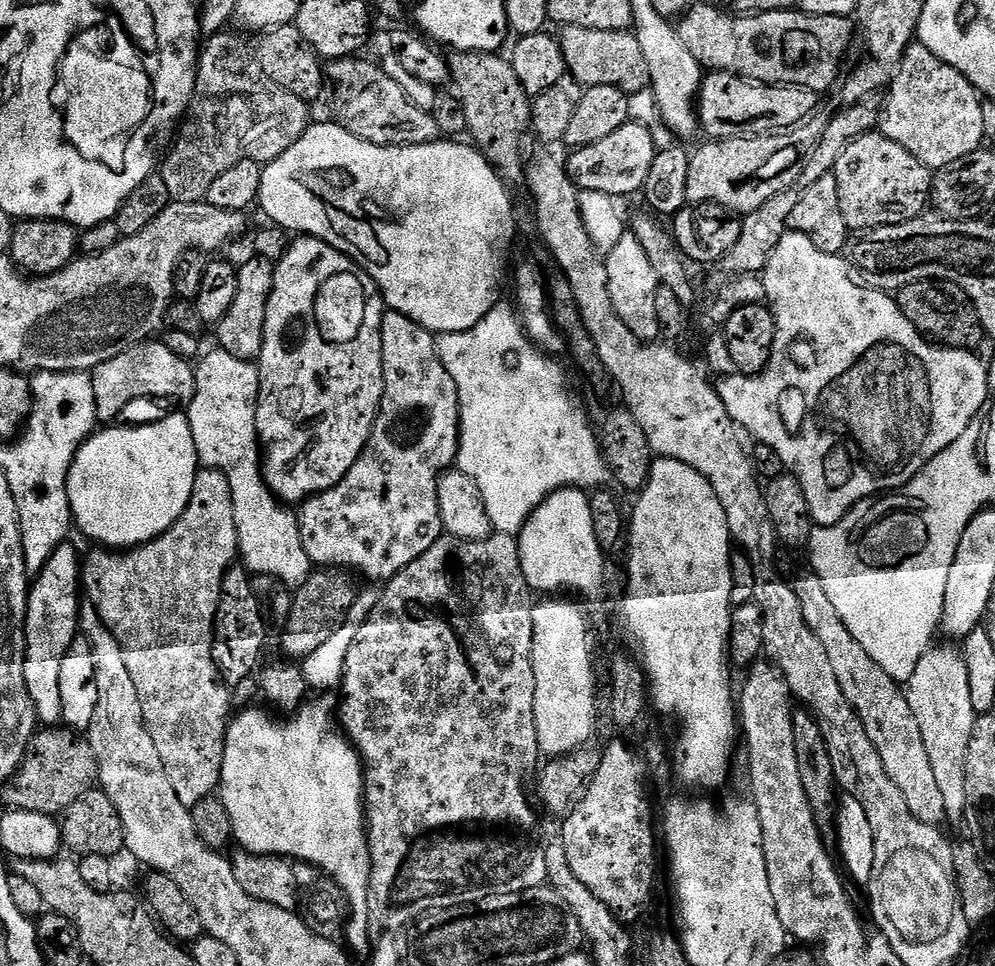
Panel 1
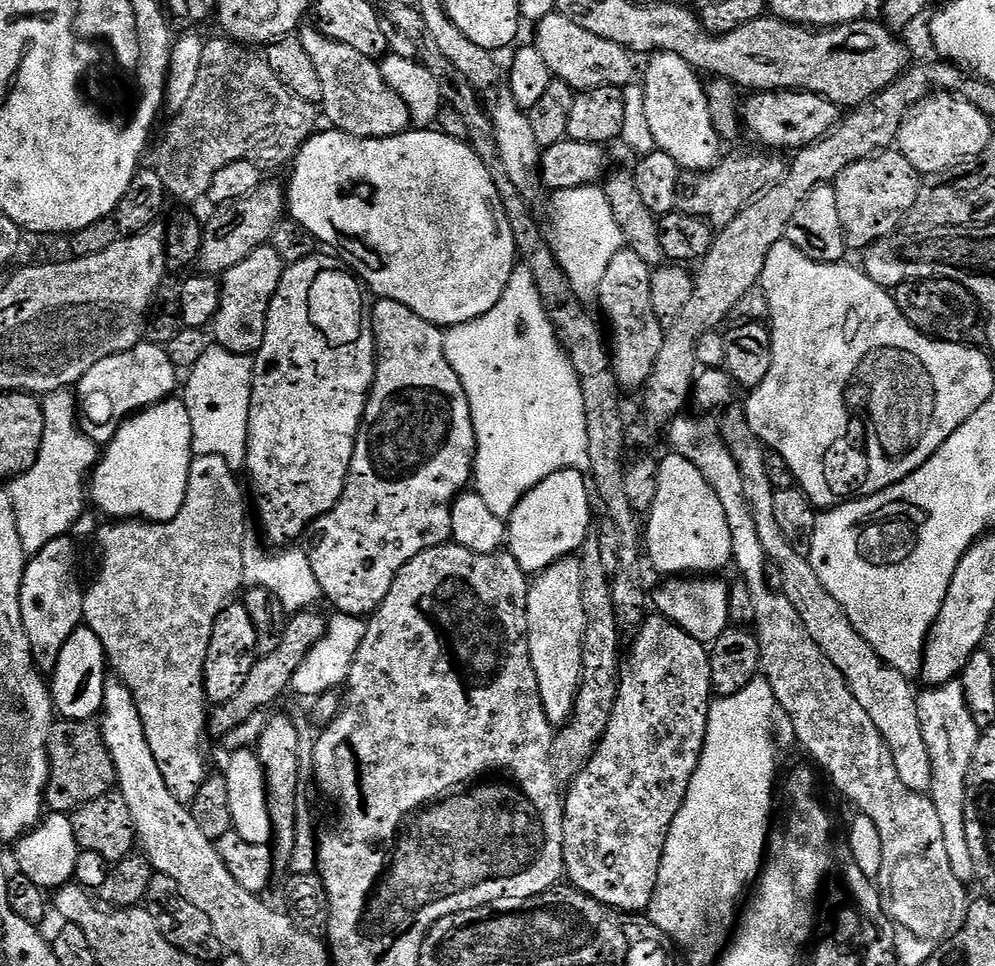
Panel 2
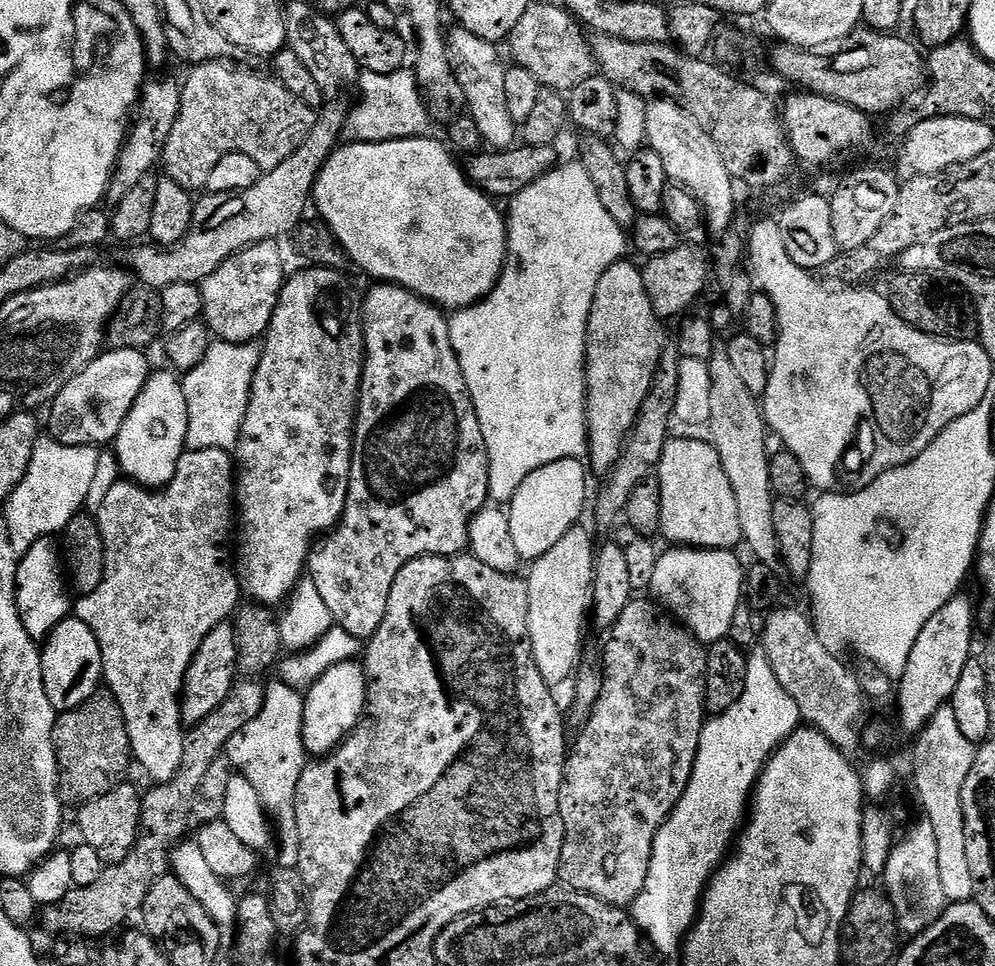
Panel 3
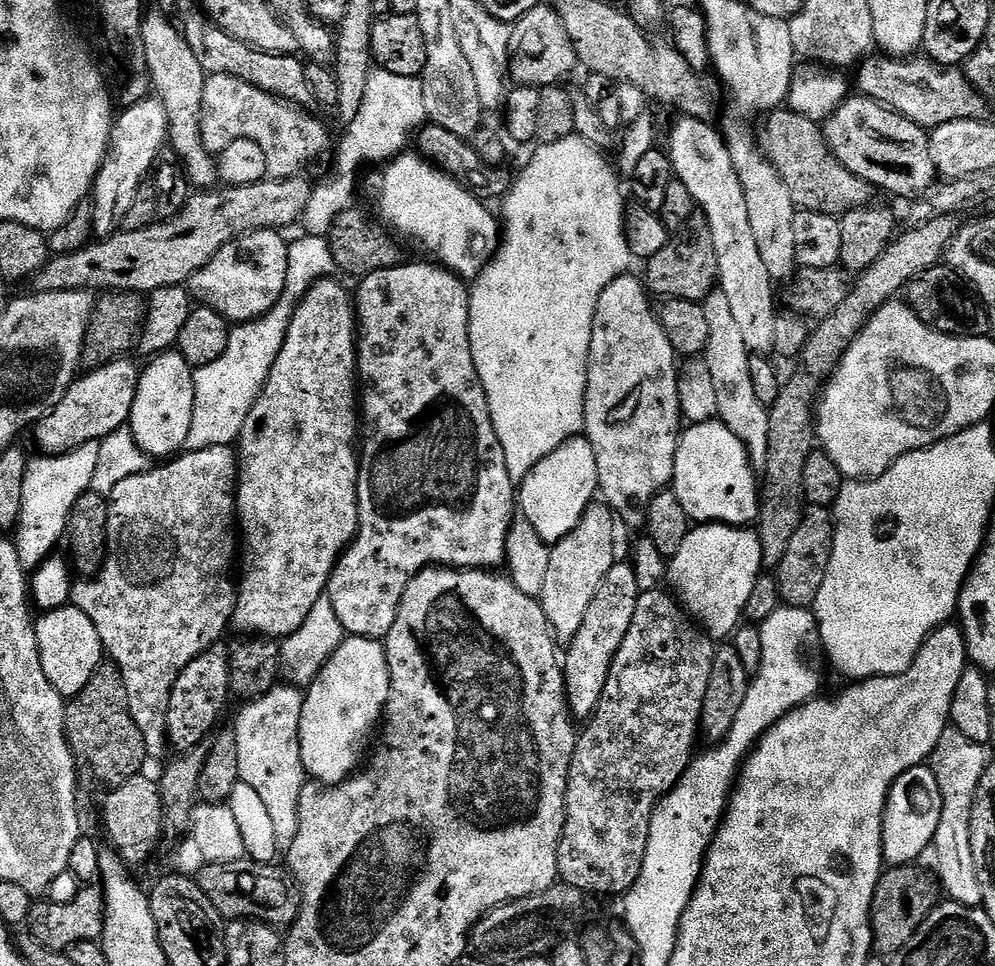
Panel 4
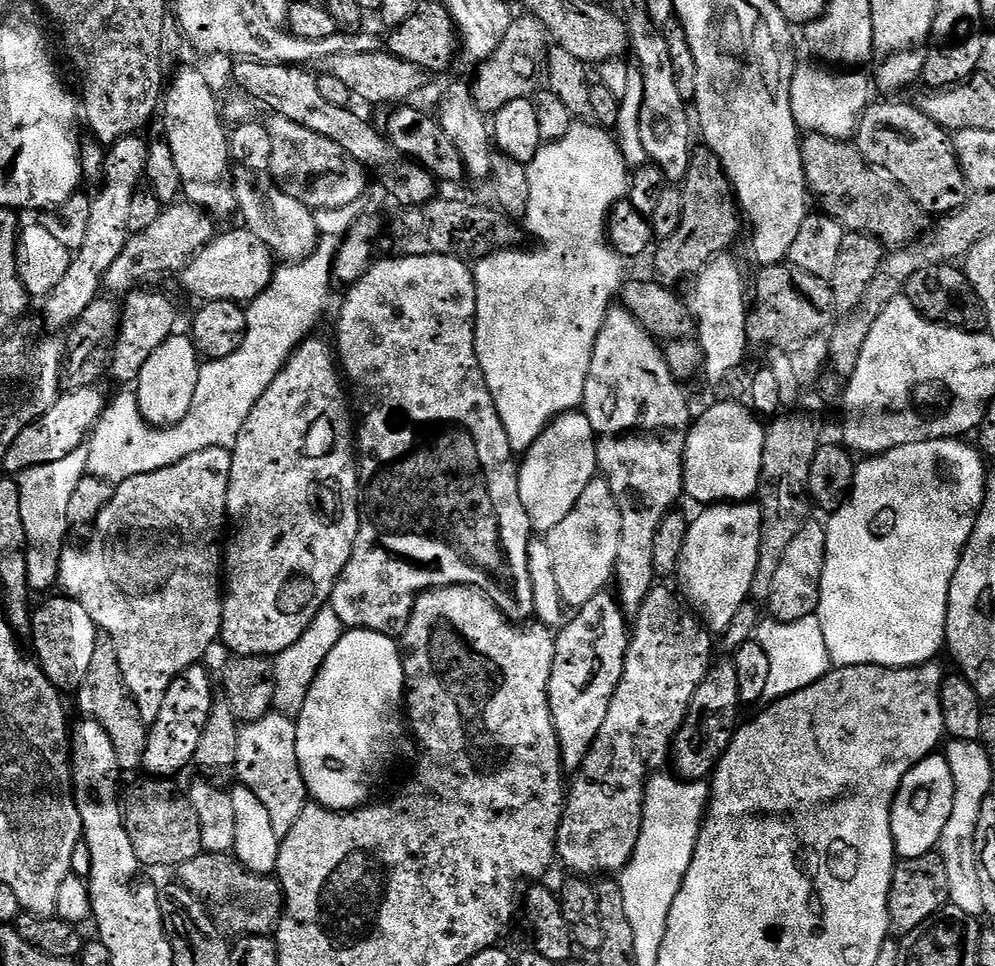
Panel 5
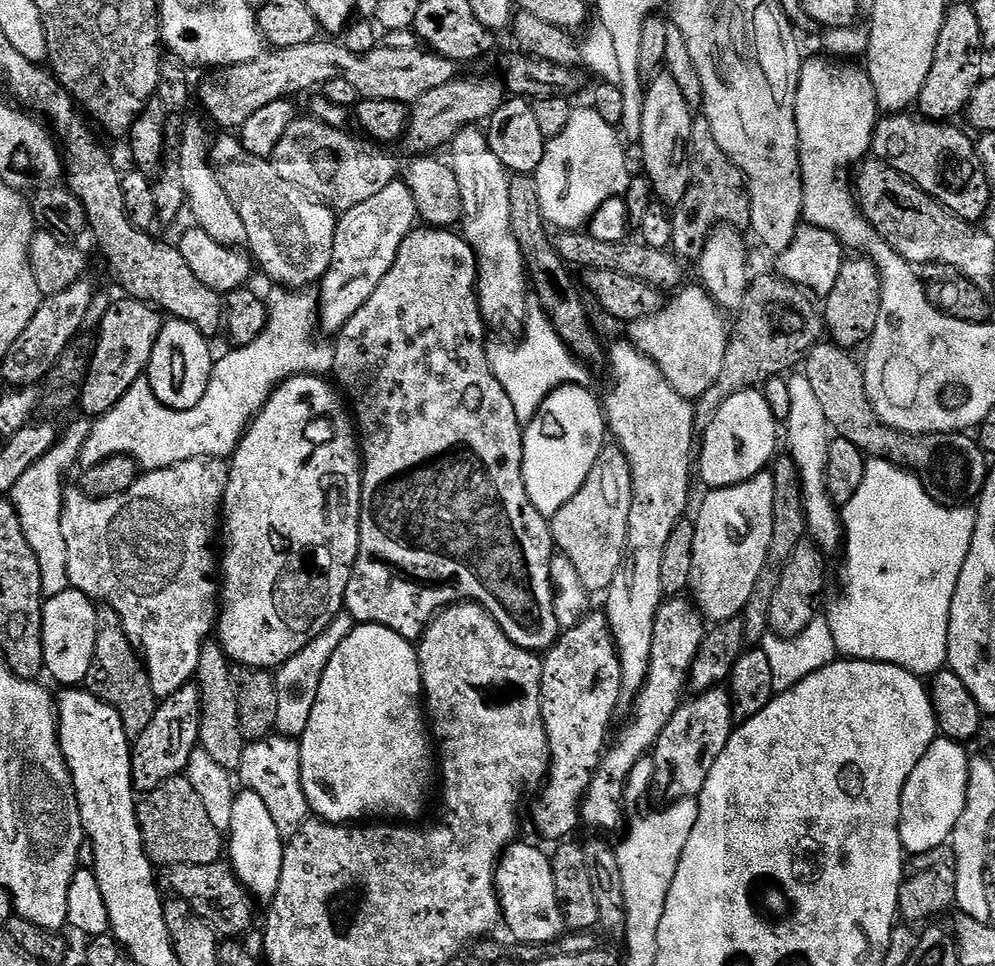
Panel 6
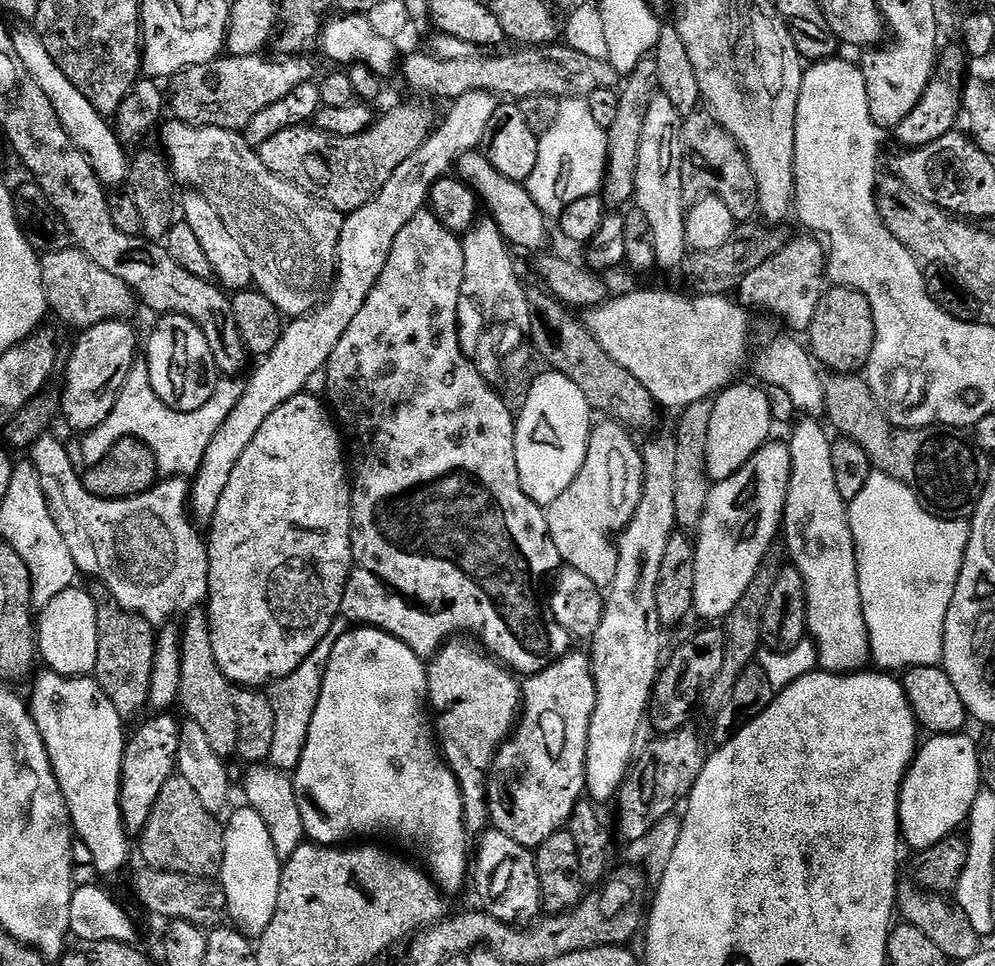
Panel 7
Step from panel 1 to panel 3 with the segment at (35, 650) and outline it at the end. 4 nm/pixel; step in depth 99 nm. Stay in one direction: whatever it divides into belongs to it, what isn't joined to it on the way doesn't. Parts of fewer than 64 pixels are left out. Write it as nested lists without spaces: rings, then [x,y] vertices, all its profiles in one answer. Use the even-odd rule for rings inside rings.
[[[50,536],[34,542],[34,546],[30,546],[30,550],[23,553],[16,569],[16,605],[24,617],[24,625],[30,638],[37,642],[47,640],[63,620],[69,619],[74,608],[73,597],[68,597],[70,584],[62,567],[62,552],[61,549],[60,552],[56,549],[56,542]]]

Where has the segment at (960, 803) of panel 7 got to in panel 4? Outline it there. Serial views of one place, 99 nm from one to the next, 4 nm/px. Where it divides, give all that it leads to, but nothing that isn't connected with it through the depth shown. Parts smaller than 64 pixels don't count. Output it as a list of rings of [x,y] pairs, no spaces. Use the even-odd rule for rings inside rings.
[[[921,766],[906,770],[892,784],[884,807],[882,822],[882,850],[888,866],[915,865],[924,851],[933,847],[938,822],[942,822],[942,790],[938,790],[938,778],[931,767]]]

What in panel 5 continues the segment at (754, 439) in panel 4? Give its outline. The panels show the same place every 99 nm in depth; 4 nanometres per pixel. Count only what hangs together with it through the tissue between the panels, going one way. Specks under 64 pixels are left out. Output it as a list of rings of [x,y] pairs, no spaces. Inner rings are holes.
[[[721,254],[715,256],[706,265],[700,275],[695,277],[696,284],[696,304],[694,303],[694,315],[698,325],[698,343],[704,351],[703,375],[708,375],[708,380],[712,384],[720,384],[731,372],[736,372],[744,364],[744,355],[750,347],[749,335],[749,313],[750,304],[744,301],[744,276],[740,273],[740,268],[736,265],[736,260],[732,254]]]

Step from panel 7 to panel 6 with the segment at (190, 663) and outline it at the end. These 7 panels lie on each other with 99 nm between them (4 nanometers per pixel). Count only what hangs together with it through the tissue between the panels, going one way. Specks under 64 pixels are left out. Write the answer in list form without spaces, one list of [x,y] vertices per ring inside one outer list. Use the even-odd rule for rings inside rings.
[[[205,642],[200,651],[194,685],[200,692],[199,751],[205,752],[230,774],[239,769],[244,753],[245,738],[238,726],[238,702],[230,682],[232,668],[227,656],[216,642]]]

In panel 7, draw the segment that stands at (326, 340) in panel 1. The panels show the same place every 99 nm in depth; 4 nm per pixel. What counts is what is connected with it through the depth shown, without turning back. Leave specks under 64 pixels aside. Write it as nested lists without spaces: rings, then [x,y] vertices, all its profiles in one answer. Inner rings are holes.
[[[301,394],[282,402],[266,422],[262,422],[262,430],[254,434],[254,442],[246,446],[246,454],[238,458],[234,466],[234,474],[230,474],[230,483],[222,494],[222,502],[218,502],[218,510],[214,514],[210,531],[207,533],[208,545],[208,599],[206,611],[212,641],[214,642],[214,658],[218,658],[218,666],[222,666],[222,674],[233,685],[246,688],[271,686],[277,680],[286,678],[306,662],[310,650],[326,638],[330,626],[341,615],[340,607],[344,591],[348,585],[348,576],[352,573],[352,486],[350,468],[346,463],[346,448],[342,443],[342,432],[334,419],[333,413],[326,407],[319,395]]]

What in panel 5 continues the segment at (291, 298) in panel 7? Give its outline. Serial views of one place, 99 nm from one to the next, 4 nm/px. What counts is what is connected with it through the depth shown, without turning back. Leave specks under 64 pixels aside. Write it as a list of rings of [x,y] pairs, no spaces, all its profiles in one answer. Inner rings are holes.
[[[237,167],[232,181],[236,191],[236,207],[241,216],[243,227],[258,234],[262,242],[272,251],[273,257],[280,262],[303,260],[321,239],[321,232],[316,228],[313,209],[302,202],[290,198],[272,179],[271,175],[255,172],[252,169]]]

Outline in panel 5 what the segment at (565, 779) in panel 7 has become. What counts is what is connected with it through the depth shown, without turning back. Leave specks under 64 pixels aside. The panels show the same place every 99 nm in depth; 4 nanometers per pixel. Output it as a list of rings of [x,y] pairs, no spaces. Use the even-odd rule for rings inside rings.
[[[605,590],[594,594],[594,598],[590,598],[590,602],[582,605],[573,616],[576,617],[570,622],[568,620],[555,633],[556,653],[550,670],[548,687],[552,721],[560,739],[560,761],[568,770],[578,770],[584,765],[584,759],[598,730],[602,730],[602,722],[606,722],[606,710],[610,710],[614,690],[618,690],[630,639],[630,624],[626,619],[626,613],[620,607],[619,599],[611,591]]]

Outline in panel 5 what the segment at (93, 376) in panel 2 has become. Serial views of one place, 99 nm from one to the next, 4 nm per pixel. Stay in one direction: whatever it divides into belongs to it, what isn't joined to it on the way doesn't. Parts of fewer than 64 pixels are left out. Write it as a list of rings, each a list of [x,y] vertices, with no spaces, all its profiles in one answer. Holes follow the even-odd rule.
[[[95,386],[60,395],[42,418],[30,422],[20,431],[18,438],[14,438],[10,450],[6,450],[6,458],[2,461],[2,468],[8,471],[5,473],[19,474],[34,466],[59,462],[61,458],[66,458],[66,454],[74,454],[74,450],[85,447],[93,428],[106,412],[102,388]]]

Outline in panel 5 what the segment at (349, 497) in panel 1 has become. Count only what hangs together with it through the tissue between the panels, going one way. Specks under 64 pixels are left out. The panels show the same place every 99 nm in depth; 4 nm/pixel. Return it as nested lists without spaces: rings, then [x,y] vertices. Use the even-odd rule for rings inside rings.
[[[392,254],[389,255],[389,257],[389,260],[377,259],[372,267],[369,268],[365,276],[347,289],[348,297],[345,298],[344,305],[340,308],[340,321],[336,324],[336,340],[334,339],[334,344],[338,349],[338,364],[342,369],[343,375],[346,377],[347,383],[350,385],[350,392],[354,397],[354,412],[358,417],[359,424],[358,475],[360,477],[361,501],[358,538],[354,542],[354,550],[350,554],[350,562],[346,562],[346,566],[342,570],[342,574],[334,586],[330,606],[334,610],[334,614],[338,614],[338,618],[342,618],[345,629],[365,628],[371,632],[381,632],[382,634],[396,638],[406,630],[408,619],[412,613],[412,607],[416,604],[416,597],[419,596],[421,592],[428,592],[431,588],[449,588],[450,586],[467,584],[470,588],[477,588],[478,591],[485,592],[490,598],[490,602],[494,602],[494,606],[507,620],[513,622],[531,621],[533,617],[535,617],[536,612],[534,590],[532,589],[531,584],[530,562],[528,561],[528,548],[534,541],[534,529],[530,522],[530,518],[526,514],[526,506],[522,506],[522,498],[520,497],[520,470],[518,467],[517,453],[512,451],[510,438],[506,434],[506,430],[502,424],[502,418],[494,406],[494,398],[486,386],[486,378],[482,374],[482,366],[478,362],[478,354],[476,353],[476,277],[473,269],[459,256],[453,255],[443,256],[442,254],[426,254],[425,256],[400,256]]]

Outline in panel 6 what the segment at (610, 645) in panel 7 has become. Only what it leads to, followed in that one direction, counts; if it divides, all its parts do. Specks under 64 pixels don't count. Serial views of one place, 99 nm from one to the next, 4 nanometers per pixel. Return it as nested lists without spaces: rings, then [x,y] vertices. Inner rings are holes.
[[[623,342],[624,344],[616,344],[608,352],[608,381],[604,384],[604,400],[602,396],[602,411],[606,421],[607,431],[614,439],[615,447],[619,448],[620,453],[624,455],[628,463],[628,470],[630,478],[632,479],[632,501],[630,502],[630,522],[628,523],[628,533],[626,534],[626,542],[624,543],[624,561],[620,563],[619,570],[614,574],[614,578],[610,582],[610,586],[603,593],[604,605],[602,611],[605,619],[608,620],[608,631],[612,635],[612,642],[616,650],[616,659],[620,661],[620,682],[625,693],[635,694],[640,691],[641,685],[644,684],[644,678],[648,673],[648,666],[650,660],[650,642],[653,638],[654,632],[654,618],[662,601],[665,599],[664,591],[661,588],[662,584],[662,550],[666,548],[666,541],[670,538],[670,534],[674,530],[674,526],[679,524],[681,520],[685,519],[688,508],[688,482],[694,478],[694,456],[690,454],[690,450],[694,448],[694,440],[692,444],[692,434],[696,431],[696,423],[694,421],[695,412],[693,409],[693,401],[686,400],[675,392],[675,390],[664,381],[664,375],[658,370],[652,360],[643,356],[640,351],[633,347],[630,342]]]

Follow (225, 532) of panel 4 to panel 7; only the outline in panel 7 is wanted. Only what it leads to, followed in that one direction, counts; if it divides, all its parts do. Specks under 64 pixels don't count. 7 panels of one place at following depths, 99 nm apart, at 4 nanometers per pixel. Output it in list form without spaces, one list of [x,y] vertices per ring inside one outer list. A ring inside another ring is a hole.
[[[45,434],[40,436],[30,449],[30,463],[38,474],[38,482],[42,486],[42,494],[46,498],[46,506],[50,510],[50,514],[54,518],[54,522],[58,526],[58,530],[62,534],[62,538],[66,538],[66,546],[70,546],[70,554],[76,563],[77,573],[93,576],[93,581],[105,584],[110,590],[110,594],[117,600],[126,611],[132,612],[136,616],[146,618],[146,622],[150,622],[153,626],[164,626],[168,619],[179,610],[180,604],[184,610],[199,608],[208,599],[208,545],[205,537],[202,535],[201,529],[198,527],[191,511],[190,511],[190,484],[184,478],[164,478],[155,483],[151,491],[140,493],[137,496],[122,497],[120,499],[104,499],[95,496],[84,485],[81,473],[76,473],[76,468],[72,465],[72,456],[68,453],[68,448],[53,434]]]

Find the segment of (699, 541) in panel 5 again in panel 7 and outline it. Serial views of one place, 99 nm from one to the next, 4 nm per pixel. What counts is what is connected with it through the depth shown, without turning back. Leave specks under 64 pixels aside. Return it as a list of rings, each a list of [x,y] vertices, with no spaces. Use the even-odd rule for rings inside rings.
[[[769,442],[752,455],[742,470],[711,485],[705,512],[694,532],[694,612],[704,622],[723,621],[738,606],[738,598],[746,594],[746,586],[754,582],[754,574],[758,574],[784,523],[791,473],[787,443]]]

